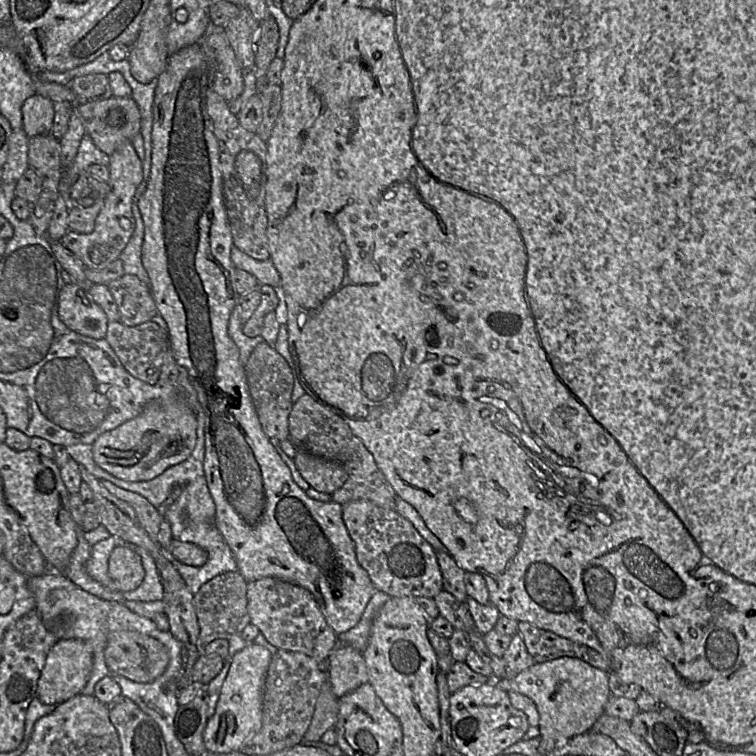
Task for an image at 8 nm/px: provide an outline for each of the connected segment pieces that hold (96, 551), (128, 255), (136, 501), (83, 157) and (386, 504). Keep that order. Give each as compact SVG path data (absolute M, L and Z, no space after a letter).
M110 536L91 545L91 554L86 562L87 573L96 581L114 590L113 582L108 573L108 560L112 551L118 546L136 546L125 542L119 537Z
M133 202L132 213L135 218L135 229L119 258L123 261L125 273L135 275L144 284L149 286L149 276L141 260L144 224L142 215L137 207L137 203L135 202Z
M105 480L102 485L104 485L111 494L127 502L134 509L140 525L148 532L154 541L157 541L157 535L160 531L161 523L164 520L163 513L140 494L122 489L108 480Z
M88 134L80 142L77 154L71 166L64 168L61 180L58 182L58 191L65 192L92 164L110 165L110 156L102 152Z
M305 394L294 402L288 425L288 439L297 450L337 462L346 470L348 478L331 494L331 501L344 505L350 501L368 500L382 508L395 510L394 489L378 468L373 455L339 414Z

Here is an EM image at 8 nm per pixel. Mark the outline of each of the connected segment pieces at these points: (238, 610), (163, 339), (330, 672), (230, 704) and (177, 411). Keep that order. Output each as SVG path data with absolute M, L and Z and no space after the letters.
M234 571L216 576L203 584L194 594L193 603L200 628L196 642L199 649L216 639L228 639L231 635L239 635L250 624L247 587L247 580L238 571Z
M109 321L104 337L124 368L135 378L156 384L161 374L179 373L173 357L166 329L155 321L145 322L136 326L127 326L120 321Z
M338 645L333 649L325 663L322 663L326 672L327 680L330 682L333 692L342 697L363 684L368 683L368 672L362 654L357 649L349 645Z
M247 643L237 652L224 658L229 664L215 712L208 720L203 740L208 752L229 753L237 751L251 739L262 726L262 700L265 679L272 653L255 643Z
M186 400L149 401L133 419L98 436L91 444L95 463L116 478L140 482L151 480L167 468L185 461L197 442L197 418Z

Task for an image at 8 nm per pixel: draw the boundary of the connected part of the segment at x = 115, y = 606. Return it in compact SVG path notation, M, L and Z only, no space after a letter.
M55 571L31 577L28 588L35 597L35 610L47 626L53 626L58 619L70 617L70 623L60 639L79 639L91 643L93 647L93 665L89 679L81 694L93 696L96 684L111 672L104 659L104 650L108 635L114 631L137 631L162 642L169 653L170 661L164 671L165 679L174 679L182 668L182 649L184 643L177 640L169 631L159 630L153 619L132 612L124 603L102 600L75 585L65 574Z

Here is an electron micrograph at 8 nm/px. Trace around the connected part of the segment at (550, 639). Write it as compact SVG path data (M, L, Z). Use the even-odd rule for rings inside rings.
M518 622L517 634L535 662L547 662L560 657L578 658L591 666L609 672L609 662L595 649L576 643L557 634Z

